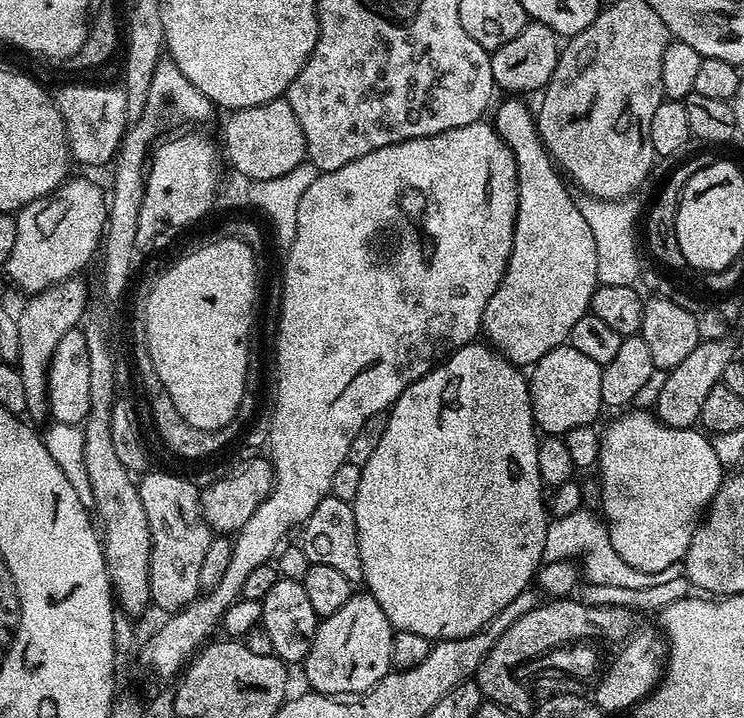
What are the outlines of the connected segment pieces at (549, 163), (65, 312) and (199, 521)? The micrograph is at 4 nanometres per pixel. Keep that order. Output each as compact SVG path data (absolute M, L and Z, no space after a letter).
M504 99L508 100L495 105L494 127L496 133L504 139L504 145L512 152L516 163L516 189L520 201L516 207L514 242L504 271L504 281L498 290L494 290L494 298L486 302L482 332L485 337L488 335L487 343L510 363L531 366L550 354L550 350L565 343L570 330L574 330L574 322L589 315L592 296L598 287L598 250L594 246L594 234L590 234L590 225L586 223L586 218L582 218L582 210L576 205L576 196L568 193L569 185L565 177L558 171L552 157L546 154L540 132L536 129L533 109L528 109L520 101L523 99Z
M80 278L58 282L54 287L33 295L29 300L32 301L16 316L18 339L22 342L18 367L22 387L26 393L26 413L36 421L49 415L48 368L52 365L54 350L58 350L58 342L62 342L62 334L77 327L85 319L84 307L87 306L88 300L84 297L84 284Z
M149 470L139 477L138 487L142 498L142 510L146 510L146 522L150 522L152 553L150 554L150 594L152 604L160 607L164 614L171 614L185 608L189 602L200 595L198 573L204 561L206 550L214 539L214 533L204 521L200 510L201 489L191 479L183 480L172 472Z

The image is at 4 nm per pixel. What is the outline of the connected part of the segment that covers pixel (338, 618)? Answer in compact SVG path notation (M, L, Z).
M357 591L334 614L323 617L316 625L310 654L302 665L307 687L324 696L355 698L362 692L371 692L376 683L393 667L392 623L382 614L382 606L374 602L367 591Z

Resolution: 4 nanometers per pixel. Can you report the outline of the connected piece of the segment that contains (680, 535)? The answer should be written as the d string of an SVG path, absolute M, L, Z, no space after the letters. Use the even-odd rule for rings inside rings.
M628 410L617 416L620 417L610 421L600 432L598 473L600 504L604 507L602 516L608 526L610 546L614 546L622 562L634 566L634 570L646 570L646 574L654 574L658 570L666 570L666 566L683 561L690 550L696 528L724 485L726 466L718 462L711 439L695 427L675 428L663 424L648 410Z

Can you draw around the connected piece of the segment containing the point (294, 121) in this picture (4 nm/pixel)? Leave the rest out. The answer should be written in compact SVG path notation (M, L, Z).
M287 99L271 100L249 108L237 108L229 116L232 117L224 124L222 152L227 163L229 160L245 176L245 181L278 178L282 174L290 174L290 170L294 170L294 166L305 163L306 138L302 134L302 126L298 126L298 118L294 118L294 110L290 110Z

